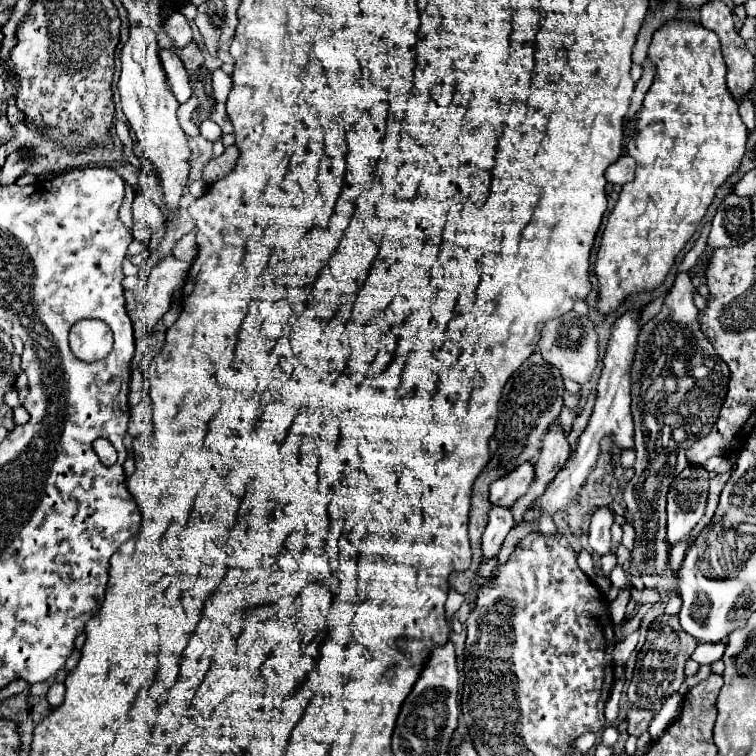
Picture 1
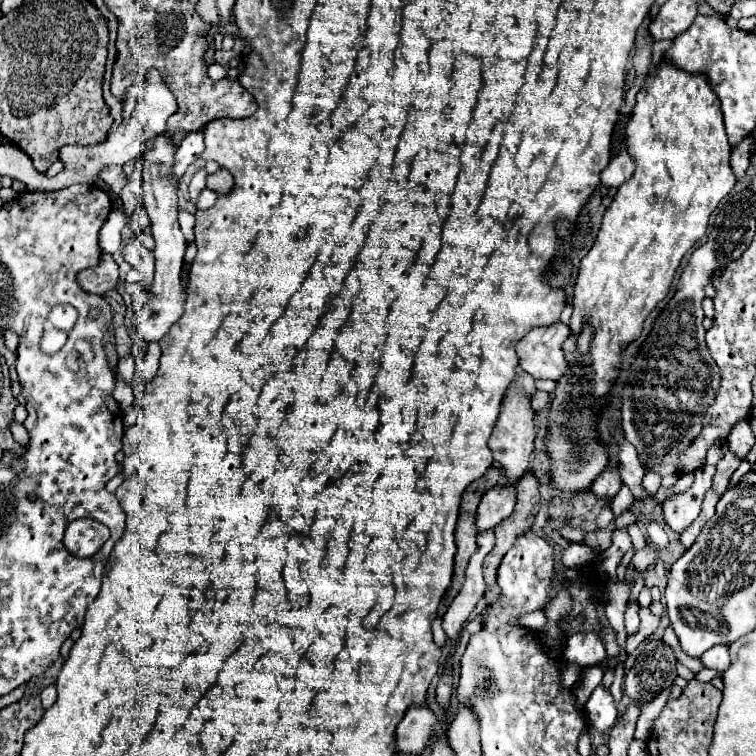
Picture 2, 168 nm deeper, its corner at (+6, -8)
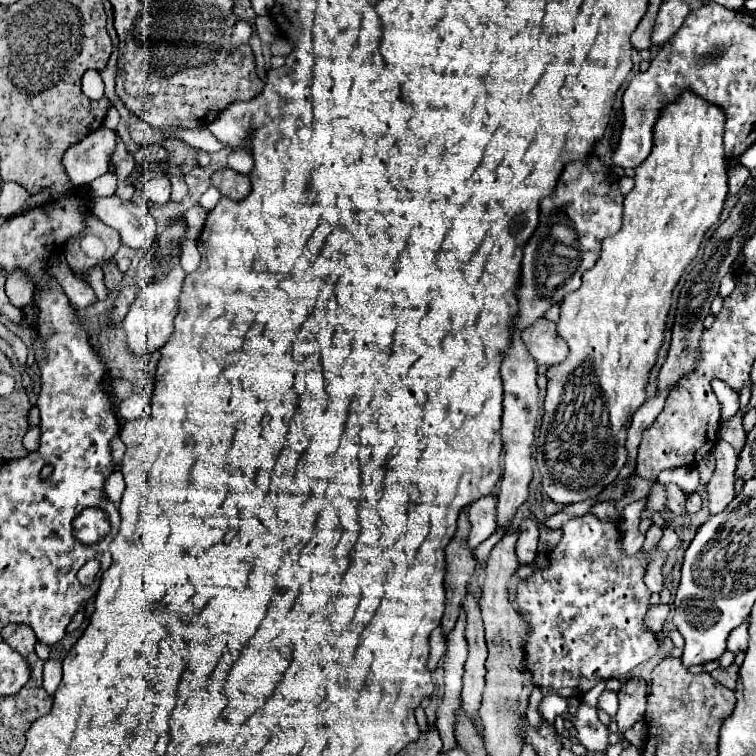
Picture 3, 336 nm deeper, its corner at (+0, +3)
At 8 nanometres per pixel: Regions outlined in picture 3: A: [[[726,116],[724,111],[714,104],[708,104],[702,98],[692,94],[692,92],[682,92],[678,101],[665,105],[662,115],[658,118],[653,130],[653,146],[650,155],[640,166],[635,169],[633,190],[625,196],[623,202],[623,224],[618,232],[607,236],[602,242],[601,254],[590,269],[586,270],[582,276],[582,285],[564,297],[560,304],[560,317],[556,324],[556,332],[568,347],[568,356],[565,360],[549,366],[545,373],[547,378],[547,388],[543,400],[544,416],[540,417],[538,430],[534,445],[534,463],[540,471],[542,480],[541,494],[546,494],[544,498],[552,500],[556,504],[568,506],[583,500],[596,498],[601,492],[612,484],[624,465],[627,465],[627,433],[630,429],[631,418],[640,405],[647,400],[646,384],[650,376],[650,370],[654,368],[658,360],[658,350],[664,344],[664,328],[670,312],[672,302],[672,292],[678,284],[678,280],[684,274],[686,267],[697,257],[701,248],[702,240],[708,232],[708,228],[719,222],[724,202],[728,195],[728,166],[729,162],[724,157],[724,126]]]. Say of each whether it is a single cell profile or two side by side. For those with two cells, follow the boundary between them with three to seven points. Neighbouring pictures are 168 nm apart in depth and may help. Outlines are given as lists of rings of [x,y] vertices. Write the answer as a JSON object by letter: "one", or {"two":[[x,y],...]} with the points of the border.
{"A":"one"}

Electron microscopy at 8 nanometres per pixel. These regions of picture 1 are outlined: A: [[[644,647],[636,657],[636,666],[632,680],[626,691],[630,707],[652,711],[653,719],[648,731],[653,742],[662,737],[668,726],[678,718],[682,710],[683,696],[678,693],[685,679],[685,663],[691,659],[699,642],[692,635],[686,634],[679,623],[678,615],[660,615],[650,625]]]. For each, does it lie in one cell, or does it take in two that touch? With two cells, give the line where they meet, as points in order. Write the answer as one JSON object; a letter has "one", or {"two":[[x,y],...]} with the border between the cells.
{"A":{"two":[[677,692],[673,693],[654,713]]}}

